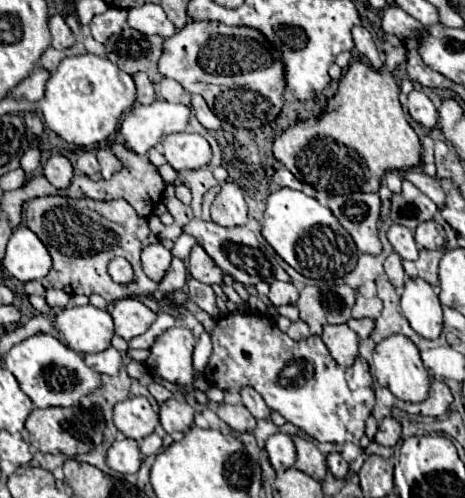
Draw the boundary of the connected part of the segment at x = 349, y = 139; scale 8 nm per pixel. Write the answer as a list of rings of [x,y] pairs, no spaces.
[[[353,61],[337,85],[337,93],[327,101],[323,113],[315,121],[305,121],[303,125],[289,127],[273,143],[273,155],[283,163],[301,183],[313,185],[317,191],[329,191],[331,195],[343,193],[369,193],[377,191],[383,175],[395,169],[411,169],[421,163],[421,141],[413,127],[407,123],[401,103],[397,99],[399,85],[391,73],[375,71],[363,61]]]

